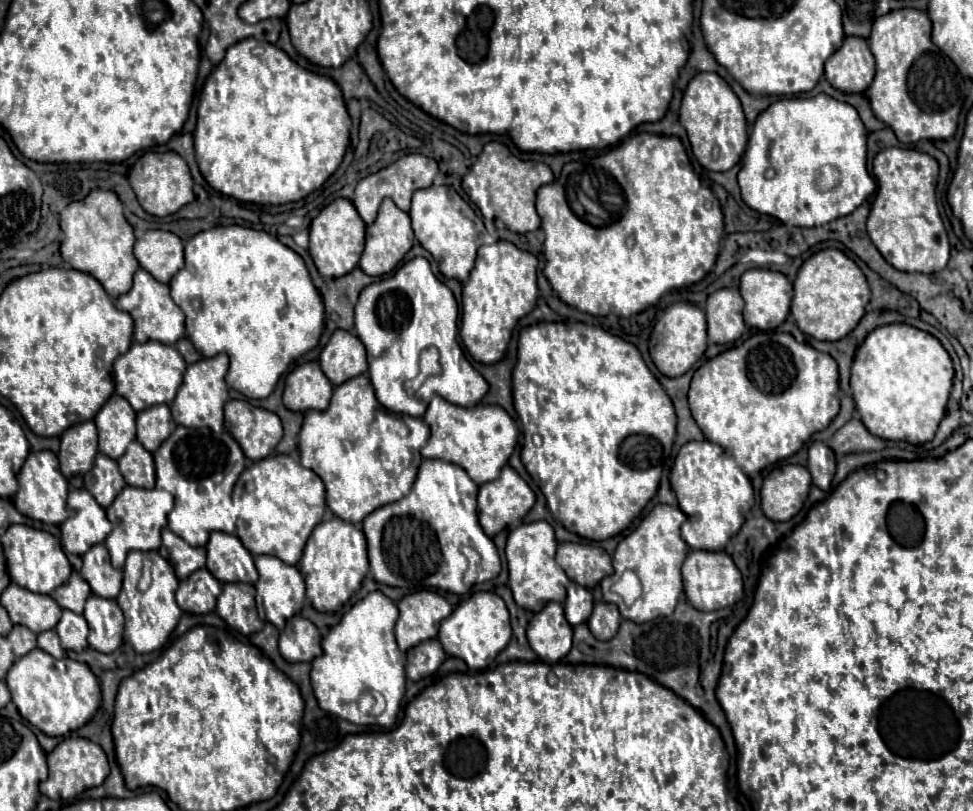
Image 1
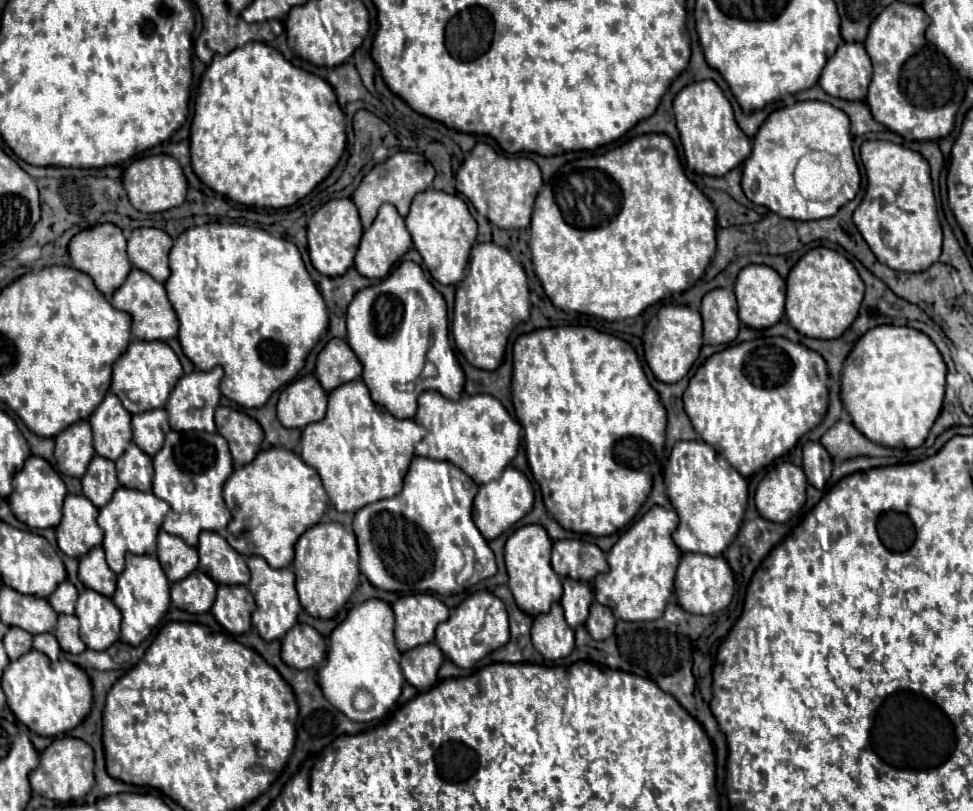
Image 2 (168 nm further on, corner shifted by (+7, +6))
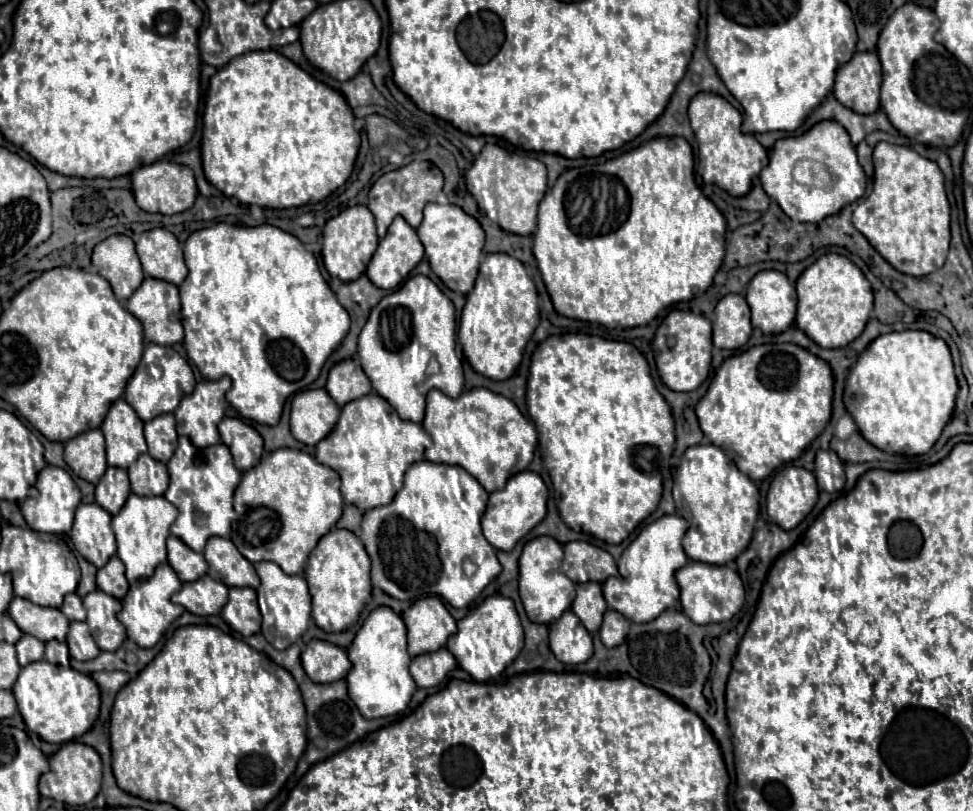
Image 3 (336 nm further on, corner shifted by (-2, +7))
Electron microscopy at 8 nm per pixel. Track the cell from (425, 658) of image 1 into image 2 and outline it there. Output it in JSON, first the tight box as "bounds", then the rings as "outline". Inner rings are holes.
{"bounds":[402,643,444,691],"outline":[[[436,643],[418,645],[402,655],[402,671],[410,685],[414,685],[418,691],[428,691],[436,683],[438,669],[444,661],[442,651],[436,647]]]}

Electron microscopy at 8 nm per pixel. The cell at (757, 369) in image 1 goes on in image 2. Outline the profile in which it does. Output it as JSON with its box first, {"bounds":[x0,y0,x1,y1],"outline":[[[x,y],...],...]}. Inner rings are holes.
{"bounds":[684,337,828,477],"outline":[[[760,337],[714,353],[690,379],[684,409],[694,431],[740,475],[750,477],[788,453],[828,409],[828,367],[816,351],[784,337]]]}

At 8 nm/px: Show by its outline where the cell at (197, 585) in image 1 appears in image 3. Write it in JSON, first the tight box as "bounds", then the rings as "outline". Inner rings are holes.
{"bounds":[173,574,227,616],"outline":[[[207,574],[197,578],[195,582],[183,584],[183,588],[173,596],[175,602],[181,602],[189,612],[197,616],[211,616],[219,614],[221,606],[225,606],[227,586],[209,578]]]}

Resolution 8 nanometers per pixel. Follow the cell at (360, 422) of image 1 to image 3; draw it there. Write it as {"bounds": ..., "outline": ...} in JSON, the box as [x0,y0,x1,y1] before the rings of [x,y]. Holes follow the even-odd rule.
{"bounds":[315,392,431,510],"outline":[[[371,392],[371,394],[365,394],[361,398],[347,402],[341,408],[341,416],[339,416],[335,428],[315,446],[315,458],[321,464],[333,468],[341,476],[341,494],[347,504],[353,504],[361,510],[371,510],[375,506],[385,506],[395,498],[395,494],[403,486],[405,470],[413,462],[423,460],[425,446],[429,446],[429,444],[431,444],[431,438],[421,424],[401,420],[399,414],[391,408],[391,404],[385,398]]]}

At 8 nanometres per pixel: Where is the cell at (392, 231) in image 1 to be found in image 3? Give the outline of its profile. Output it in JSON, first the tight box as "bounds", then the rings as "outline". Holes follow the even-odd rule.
{"bounds":[367,216,423,290],"outline":[[[397,216],[387,236],[379,242],[371,262],[367,264],[369,280],[385,290],[395,290],[423,258],[423,244],[403,216]]]}

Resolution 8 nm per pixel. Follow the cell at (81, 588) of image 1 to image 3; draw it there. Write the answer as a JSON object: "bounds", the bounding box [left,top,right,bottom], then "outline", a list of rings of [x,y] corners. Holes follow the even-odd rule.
{"bounds":[61,592,85,622],"outline":[[[71,592],[65,596],[63,604],[61,604],[61,612],[67,616],[69,622],[73,620],[85,620],[85,608],[83,608],[83,602],[79,598],[79,594]]]}

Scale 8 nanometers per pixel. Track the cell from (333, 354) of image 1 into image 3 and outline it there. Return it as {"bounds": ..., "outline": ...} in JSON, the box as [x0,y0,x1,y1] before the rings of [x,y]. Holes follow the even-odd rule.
{"bounds":[327,360,371,406],"outline":[[[341,360],[337,362],[327,376],[327,392],[331,394],[331,398],[343,406],[359,396],[365,396],[371,392],[371,382],[365,376],[363,368],[353,360]]]}

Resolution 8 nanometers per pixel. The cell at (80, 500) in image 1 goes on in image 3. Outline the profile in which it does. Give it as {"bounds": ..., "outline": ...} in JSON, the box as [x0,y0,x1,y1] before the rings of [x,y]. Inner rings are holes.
{"bounds":[71,502,117,568],"outline":[[[95,502],[79,504],[75,510],[71,540],[75,544],[75,550],[97,568],[105,566],[105,562],[117,550],[109,522],[111,514]]]}

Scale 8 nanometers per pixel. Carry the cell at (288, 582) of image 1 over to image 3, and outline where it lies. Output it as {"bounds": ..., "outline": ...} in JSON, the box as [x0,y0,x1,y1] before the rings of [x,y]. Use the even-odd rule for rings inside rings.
{"bounds":[255,562,311,650],"outline":[[[257,562],[255,570],[261,578],[261,590],[265,596],[261,632],[273,648],[285,650],[287,646],[295,644],[297,638],[301,638],[311,618],[311,594],[307,588],[307,580],[301,574],[285,574],[275,562]]]}

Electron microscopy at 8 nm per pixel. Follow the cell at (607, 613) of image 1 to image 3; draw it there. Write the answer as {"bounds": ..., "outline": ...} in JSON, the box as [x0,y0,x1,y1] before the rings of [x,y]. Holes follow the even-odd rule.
{"bounds":[599,610,629,646],"outline":[[[607,610],[603,614],[603,624],[599,628],[601,640],[605,646],[619,646],[625,640],[625,634],[629,632],[629,620],[617,610]]]}

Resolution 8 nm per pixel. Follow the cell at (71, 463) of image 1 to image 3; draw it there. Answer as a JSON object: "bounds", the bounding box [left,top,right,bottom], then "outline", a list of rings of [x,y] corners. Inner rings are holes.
{"bounds":[65,430,107,484],"outline":[[[87,430],[65,442],[65,462],[79,478],[97,484],[107,468],[105,438],[101,430]]]}

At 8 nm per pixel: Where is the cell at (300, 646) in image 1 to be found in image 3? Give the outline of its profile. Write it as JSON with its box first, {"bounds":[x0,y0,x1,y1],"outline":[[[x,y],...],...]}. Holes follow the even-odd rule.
{"bounds":[301,640,351,682],"outline":[[[309,640],[301,652],[301,664],[313,682],[333,682],[345,678],[351,668],[347,652],[327,640]]]}

